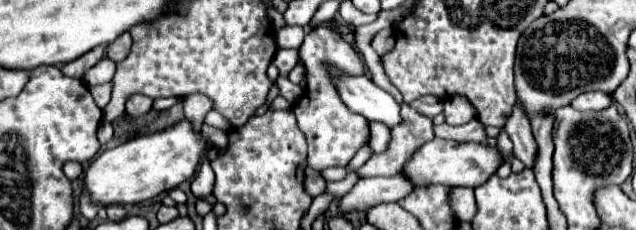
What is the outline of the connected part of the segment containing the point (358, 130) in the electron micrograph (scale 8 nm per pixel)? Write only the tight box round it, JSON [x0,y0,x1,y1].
[292,25,370,171]

